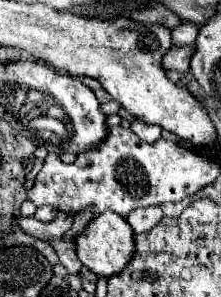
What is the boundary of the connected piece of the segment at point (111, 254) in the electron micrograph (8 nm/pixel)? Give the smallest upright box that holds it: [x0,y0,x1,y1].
[76,211,134,277]

